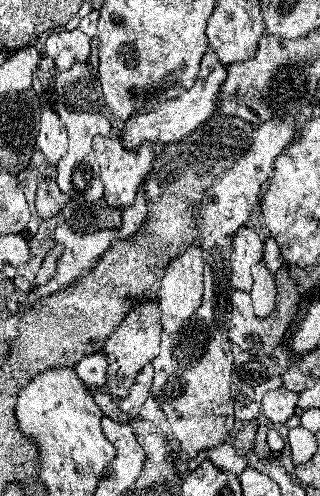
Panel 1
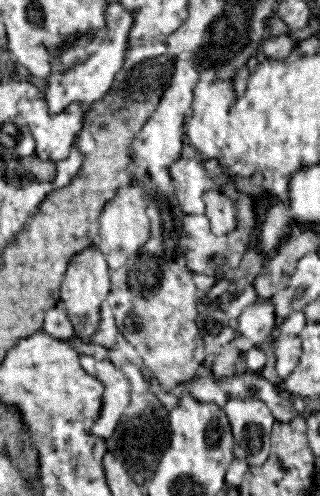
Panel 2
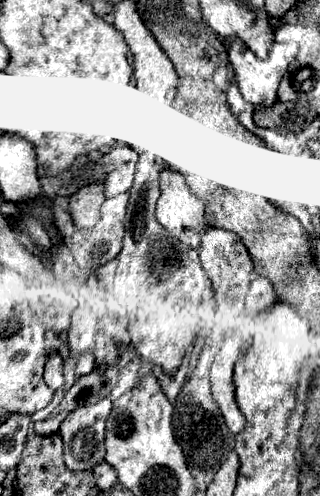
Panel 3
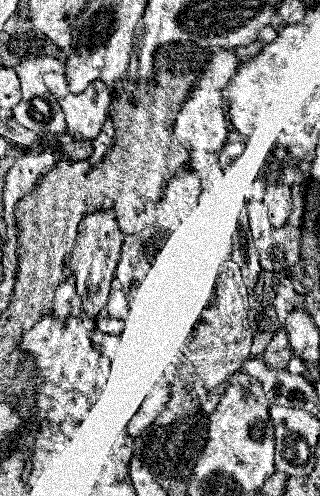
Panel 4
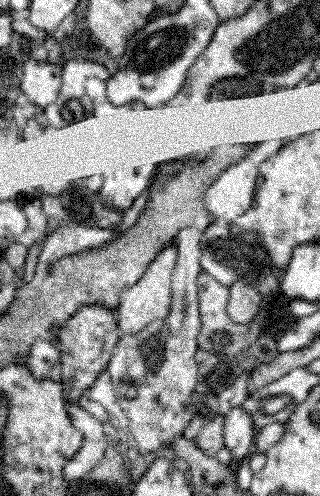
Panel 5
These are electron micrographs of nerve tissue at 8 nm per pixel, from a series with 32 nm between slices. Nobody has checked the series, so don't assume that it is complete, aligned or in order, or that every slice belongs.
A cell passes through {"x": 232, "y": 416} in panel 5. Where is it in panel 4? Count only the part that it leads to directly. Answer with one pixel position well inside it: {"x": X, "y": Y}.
{"x": 303, "y": 334}

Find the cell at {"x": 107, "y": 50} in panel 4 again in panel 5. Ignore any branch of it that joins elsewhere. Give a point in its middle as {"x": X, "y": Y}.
{"x": 155, "y": 60}

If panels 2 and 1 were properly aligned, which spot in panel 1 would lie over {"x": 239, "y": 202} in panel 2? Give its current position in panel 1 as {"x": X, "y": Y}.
{"x": 287, "y": 291}

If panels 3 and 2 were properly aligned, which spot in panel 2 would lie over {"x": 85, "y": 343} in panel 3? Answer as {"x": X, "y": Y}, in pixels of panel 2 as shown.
{"x": 253, "y": 339}

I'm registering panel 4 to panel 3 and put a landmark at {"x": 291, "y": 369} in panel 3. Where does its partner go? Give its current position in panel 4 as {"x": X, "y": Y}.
{"x": 50, "y": 367}

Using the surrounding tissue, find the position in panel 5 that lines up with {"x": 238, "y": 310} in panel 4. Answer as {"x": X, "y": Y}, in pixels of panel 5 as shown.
{"x": 182, "y": 386}

